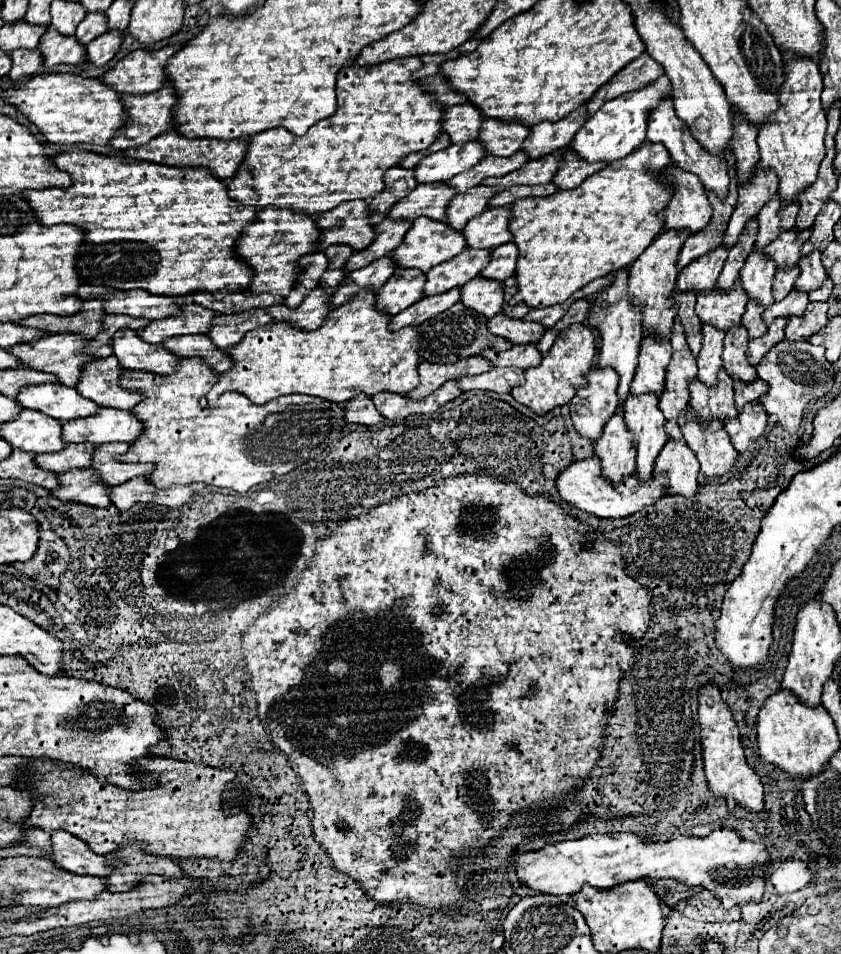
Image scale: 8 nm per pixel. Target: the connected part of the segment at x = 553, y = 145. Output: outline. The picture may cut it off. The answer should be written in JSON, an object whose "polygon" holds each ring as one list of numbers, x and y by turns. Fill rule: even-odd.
{"polygon":[[581,105,579,109,575,109,571,115,567,115,557,123,551,121,537,123,535,127,531,127,531,135,525,139,521,149,525,149,525,153,531,159,563,149,573,141,575,133,585,125,585,121,587,121,587,107]]}

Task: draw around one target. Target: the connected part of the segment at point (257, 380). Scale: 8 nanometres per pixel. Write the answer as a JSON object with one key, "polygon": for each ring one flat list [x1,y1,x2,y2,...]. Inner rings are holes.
{"polygon":[[359,289,359,293,351,301,331,311,331,317,327,317,327,321,315,331,305,331,297,325,283,323,283,321,257,327,249,331,241,343,237,343,231,349,225,349,233,357,235,365,227,373,219,375,219,381,203,397,201,405,205,407,215,405,217,397,227,391,239,391,257,405,263,405,267,401,273,401,281,395,291,395,291,393,315,395,335,403,345,403,353,399,357,393,365,393,369,397,381,391,407,395,411,389,419,385,419,377,417,377,419,331,413,325,403,327,399,331,391,331,389,321,391,321,391,315,377,309,377,293,373,289]]}

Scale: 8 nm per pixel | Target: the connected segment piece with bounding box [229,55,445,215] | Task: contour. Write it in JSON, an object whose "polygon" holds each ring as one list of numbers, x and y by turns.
{"polygon":[[415,55,415,57,405,57,405,59,399,59,399,61,389,61,389,63,383,63,383,65,349,65,349,67,343,67,337,75,337,111,315,123,303,137,295,137,293,133,289,133,287,129,283,127,275,127,275,129,269,129,269,131,261,131,257,135,253,135,249,139,249,151,239,167,239,171,235,173,235,177,229,181,229,195,243,203,243,205,253,205,257,209,263,209,263,207,285,207,289,205,293,211,301,211,301,213,307,213,307,215,313,215,313,213,325,213,333,207,337,207,339,203,343,201,351,201,351,199,373,199,379,195,379,191,385,187,383,183,383,177,385,177,385,171,389,167,395,167,399,165,399,161,403,157,407,157,409,153,415,153,415,151,425,151,431,143,435,143,435,139,441,135,441,121,443,121,443,113,445,109,439,109,439,105,435,105,435,101,431,101,431,97,427,97,427,93,423,93,423,87,419,85,419,81,413,79,413,73,419,71,423,67,421,63,421,57]]}

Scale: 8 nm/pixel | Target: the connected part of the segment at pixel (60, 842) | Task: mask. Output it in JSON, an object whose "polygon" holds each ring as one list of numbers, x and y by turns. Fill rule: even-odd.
{"polygon":[[55,831,51,835,53,841,53,861,57,867,67,869,77,875,95,875,107,877,111,873,111,865,105,855,93,853,87,843,67,831]]}

